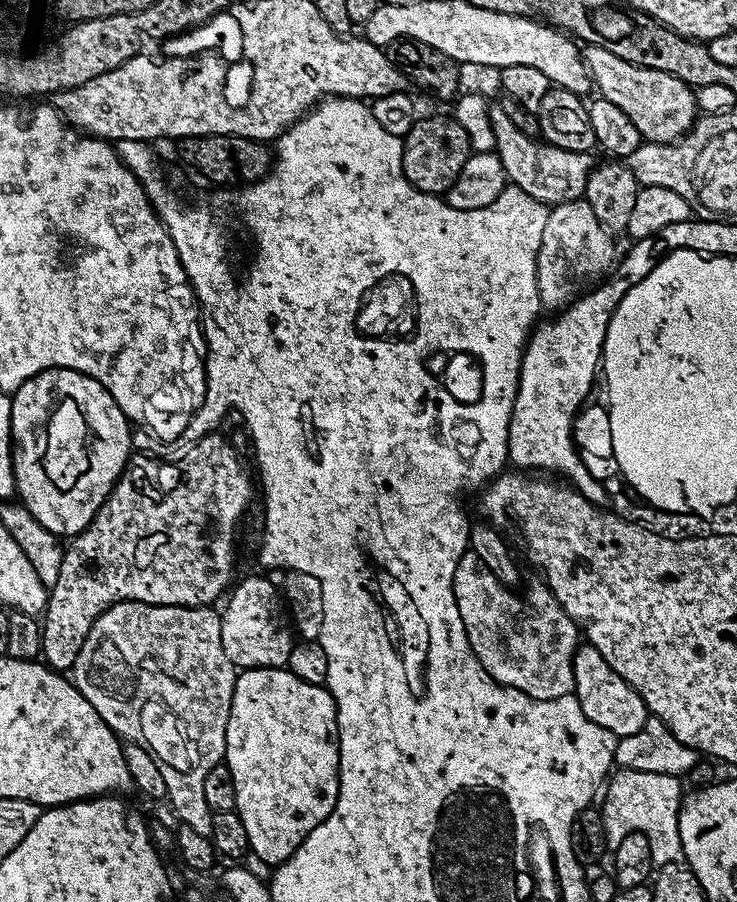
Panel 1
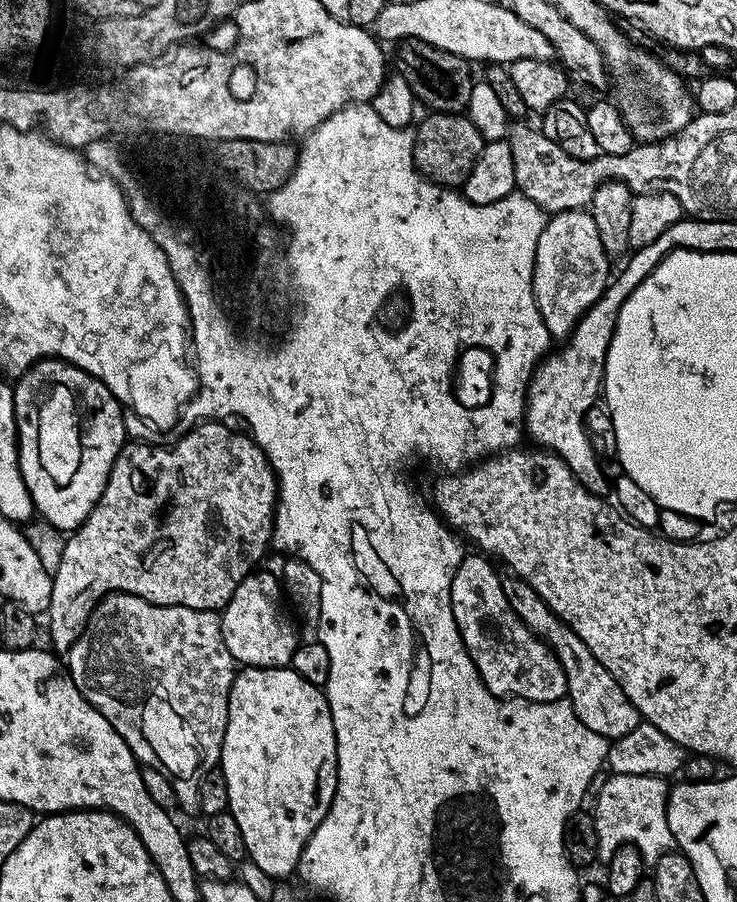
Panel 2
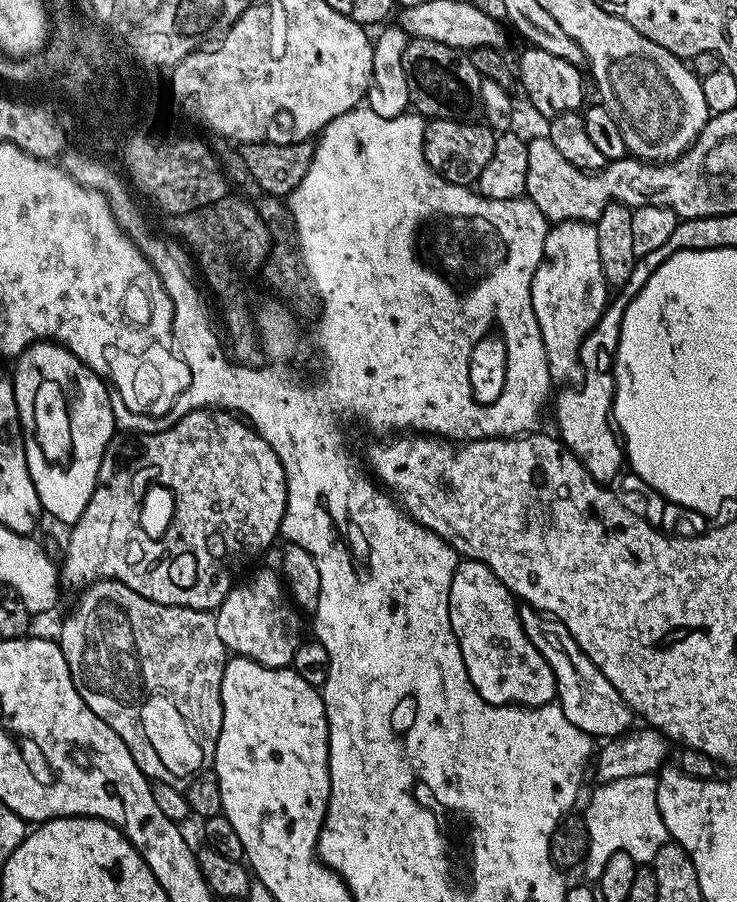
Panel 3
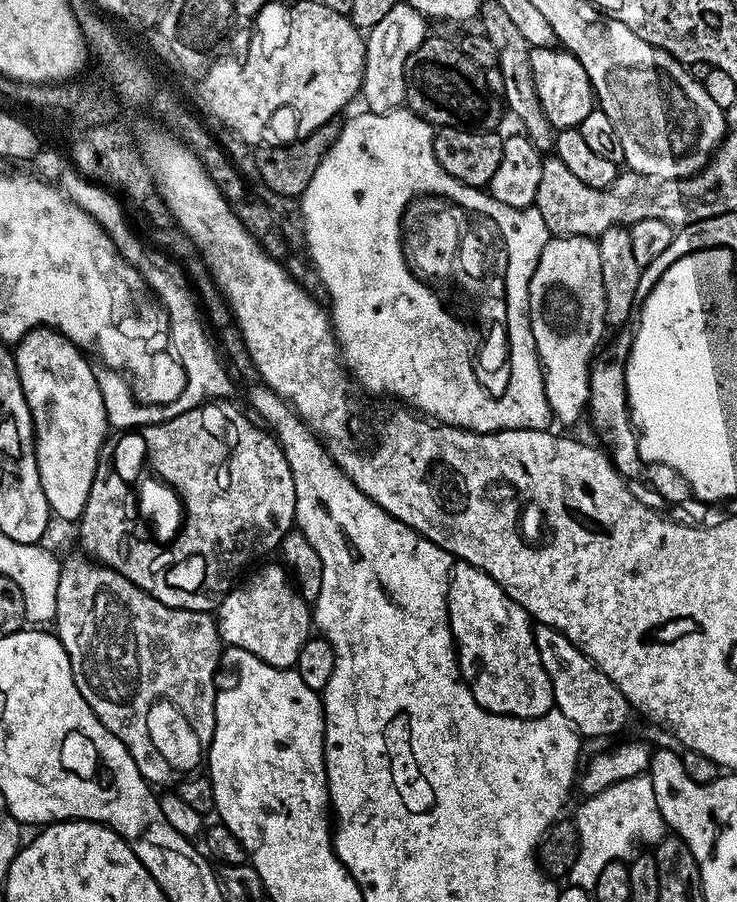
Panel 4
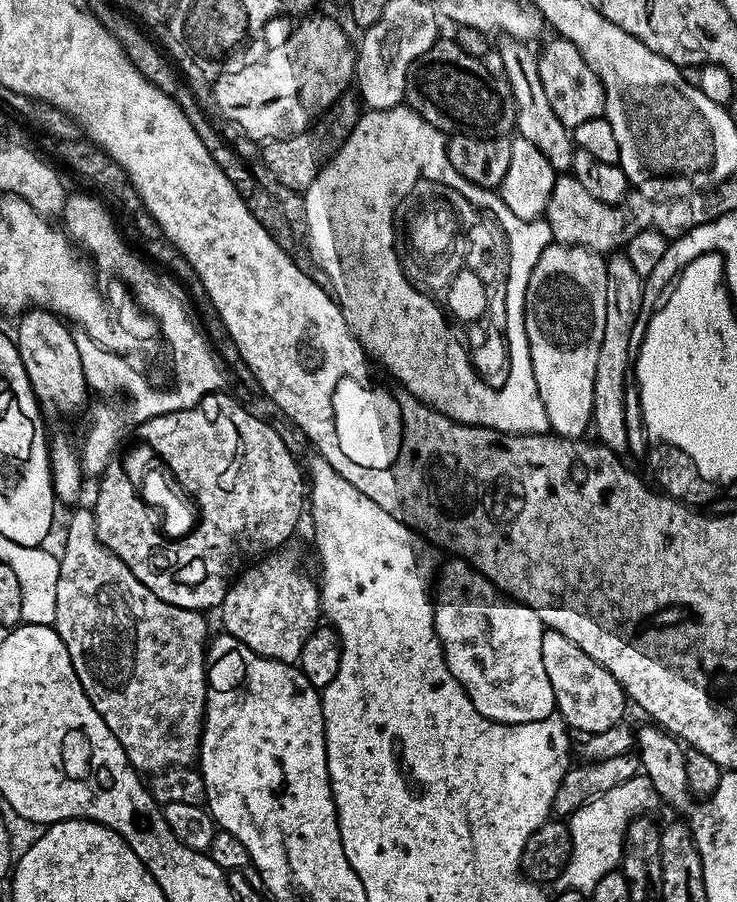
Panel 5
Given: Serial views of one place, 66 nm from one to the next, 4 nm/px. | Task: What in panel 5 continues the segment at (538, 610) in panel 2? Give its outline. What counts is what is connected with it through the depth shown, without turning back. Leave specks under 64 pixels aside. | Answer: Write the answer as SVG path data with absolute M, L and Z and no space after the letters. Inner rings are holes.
M545 630L542 634L542 663L546 665L546 675L550 678L550 686L554 686L556 712L564 719L569 729L576 728L583 734L593 734L609 730L625 719L624 704L626 697L622 686L590 654L582 654L574 642L570 642L562 634Z

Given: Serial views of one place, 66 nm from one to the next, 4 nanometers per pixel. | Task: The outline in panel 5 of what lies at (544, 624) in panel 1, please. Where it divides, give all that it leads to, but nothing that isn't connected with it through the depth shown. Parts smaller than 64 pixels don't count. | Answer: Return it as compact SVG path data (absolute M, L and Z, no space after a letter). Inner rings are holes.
M452 558L449 561L438 572L438 587L434 592L434 626L450 674L454 674L456 681L466 690L478 714L499 724L538 722L553 715L556 712L554 686L550 686L546 665L542 663L542 634L546 629L538 614L525 604L496 591L481 572L464 560Z

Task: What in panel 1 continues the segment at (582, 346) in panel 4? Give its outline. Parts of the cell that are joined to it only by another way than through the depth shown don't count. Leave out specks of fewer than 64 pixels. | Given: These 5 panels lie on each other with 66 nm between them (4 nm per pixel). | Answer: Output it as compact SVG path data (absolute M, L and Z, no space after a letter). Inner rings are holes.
M581 198L555 205L546 218L546 230L542 230L542 246L536 259L541 305L545 309L563 310L577 296L589 291L612 264L612 240L587 200Z

